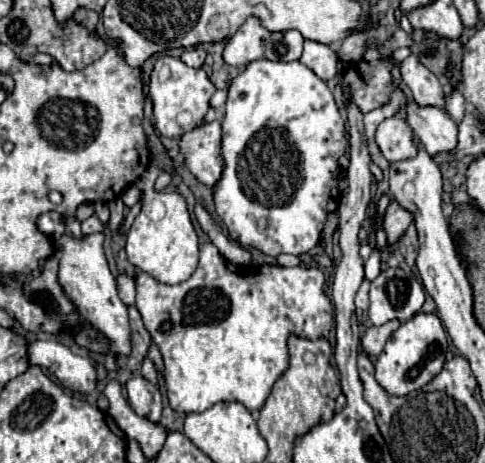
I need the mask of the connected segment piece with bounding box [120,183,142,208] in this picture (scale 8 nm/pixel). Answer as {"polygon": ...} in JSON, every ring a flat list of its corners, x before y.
{"polygon":[[133,183,132,185,130,185,130,187,126,188,126,191,122,193,120,198,127,207,131,208,141,199,141,196,141,191,136,186,136,184]]}

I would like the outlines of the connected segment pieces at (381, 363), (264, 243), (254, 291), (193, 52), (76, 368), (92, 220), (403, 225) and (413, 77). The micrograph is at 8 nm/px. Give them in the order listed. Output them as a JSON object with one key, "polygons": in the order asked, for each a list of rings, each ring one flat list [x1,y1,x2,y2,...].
{"polygons":[[[416,313,398,331,392,333,384,351,376,359,376,381,384,387,390,395,408,395,412,391,422,389,430,383,440,371,446,361,448,351,448,337,434,313]],[[256,59,230,79,226,111,222,119,222,179,214,185,214,207,228,233,242,247,254,247,266,255,302,255,320,241,326,217,338,209,340,189,338,159,348,149,346,125,328,85,300,61,274,63]],[[202,243,200,245,200,263,198,269,192,273,190,279,186,279,184,283,178,285,164,285,160,281,156,281,154,277,150,277,148,273,136,273,136,309,142,315,142,321,146,325,146,329,152,335,152,341,158,345,162,359,164,359,164,379,166,379,166,391,168,391,168,399,170,399,170,407,178,413,202,413,206,409,210,409,214,403,220,401,238,401,242,403,250,413,258,411,266,397,270,395,274,383,284,375,284,371,288,369,288,337,296,335,302,339,320,339,320,337,328,337,330,327,334,323,334,309,330,299,324,295,325,275,319,267,280,267,280,265,260,265,260,267,244,267,244,265,232,265,230,261,226,261,218,249,212,243]],[[194,47,194,49,188,49,180,55,180,59,188,65,188,67,202,67,204,59,206,59,206,51,202,47]],[[32,341,28,345,28,357,32,365,46,369,70,391,90,395,96,389,98,375,94,365,58,341]],[[92,215,92,217,88,217,86,221,82,221,82,233,84,235,92,235,92,233,100,233,104,229,104,225,98,221,98,217,96,215]],[[394,199,390,201,388,209,386,209,386,215,384,215,384,229,386,229,386,235,388,235,388,241,390,243,396,243,408,229,408,225,412,223,412,215,410,211,406,211,404,207,400,207]],[[408,55,400,63,402,81,410,87,412,97,420,105,434,105,444,109,444,87,438,79,422,65,418,55]]]}

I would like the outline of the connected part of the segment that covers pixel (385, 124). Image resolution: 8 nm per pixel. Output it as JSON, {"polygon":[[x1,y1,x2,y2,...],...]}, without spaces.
{"polygon":[[394,115,380,123,376,131,376,143,390,163,412,159,418,153,416,135,414,131,410,131,410,125,400,119,400,115]]}

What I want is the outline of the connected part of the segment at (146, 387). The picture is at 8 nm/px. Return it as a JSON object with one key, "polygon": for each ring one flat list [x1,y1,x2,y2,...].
{"polygon":[[136,375,134,379,130,379,126,383,126,391,128,391,128,401,138,417,150,419,152,423,160,421,162,397,160,397,160,391,156,389,156,385,152,385,144,377]]}

